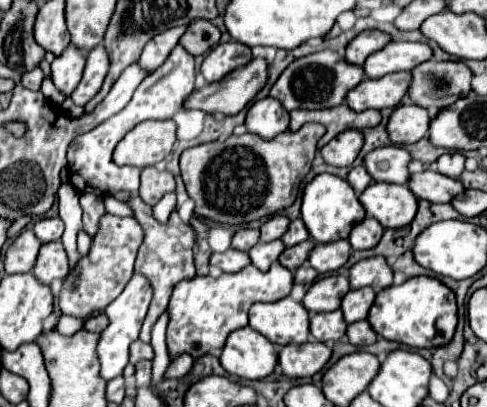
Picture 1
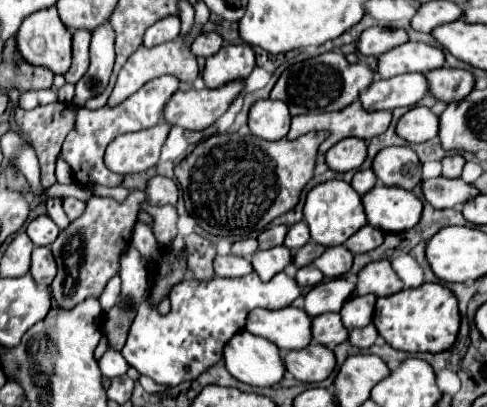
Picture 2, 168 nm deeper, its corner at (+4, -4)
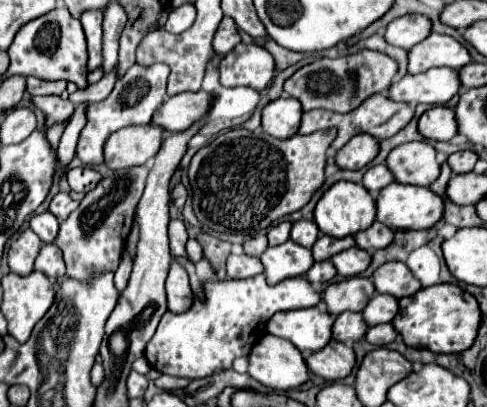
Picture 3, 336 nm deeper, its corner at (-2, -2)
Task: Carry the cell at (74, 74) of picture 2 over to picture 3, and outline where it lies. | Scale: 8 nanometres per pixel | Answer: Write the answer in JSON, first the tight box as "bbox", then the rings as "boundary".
{"bbox":[80,12,104,70],"boundary":[[[82,12],[80,22],[84,26],[86,32],[86,40],[88,40],[88,70],[96,70],[102,64],[102,18],[104,12]]]}

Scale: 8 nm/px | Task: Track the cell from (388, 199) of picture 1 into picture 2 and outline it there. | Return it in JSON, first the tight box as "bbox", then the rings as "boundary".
{"bbox":[362,184,422,232],"boundary":[[[376,184],[362,196],[368,224],[384,232],[402,232],[418,224],[422,202],[404,188]]]}

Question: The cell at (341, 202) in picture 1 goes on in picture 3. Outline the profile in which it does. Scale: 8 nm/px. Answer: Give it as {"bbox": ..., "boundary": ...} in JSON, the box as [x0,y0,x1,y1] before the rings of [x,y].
{"bbox":[314,180,376,238],"boundary":[[[344,180],[336,182],[330,190],[326,190],[314,210],[314,222],[318,224],[320,232],[334,238],[354,236],[356,232],[370,228],[374,220],[376,220],[376,200],[370,196],[370,192],[362,184],[344,182]]]}

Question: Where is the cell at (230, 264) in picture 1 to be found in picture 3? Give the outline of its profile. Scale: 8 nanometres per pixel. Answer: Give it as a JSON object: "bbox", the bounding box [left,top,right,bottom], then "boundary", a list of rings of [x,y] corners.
{"bbox":[226,256,264,278],"boundary":[[[230,256],[228,258],[228,264],[226,264],[226,270],[228,270],[228,278],[252,278],[256,274],[262,274],[264,272],[264,264],[254,258],[254,256]]]}

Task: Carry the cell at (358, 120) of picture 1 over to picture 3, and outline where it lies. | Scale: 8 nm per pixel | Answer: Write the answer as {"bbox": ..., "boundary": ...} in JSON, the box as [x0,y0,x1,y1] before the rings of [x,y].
{"bbox":[300,94,414,150],"boundary":[[[376,94],[370,96],[368,100],[364,100],[356,110],[348,112],[348,114],[338,114],[338,112],[324,112],[324,110],[316,110],[316,112],[304,112],[302,116],[302,124],[300,124],[300,134],[312,134],[316,130],[328,130],[328,128],[336,128],[336,140],[332,142],[334,150],[340,150],[352,136],[356,134],[370,134],[376,140],[384,140],[384,138],[392,138],[394,134],[398,134],[414,116],[414,108],[410,104],[404,102],[394,102],[390,100],[386,94]]]}

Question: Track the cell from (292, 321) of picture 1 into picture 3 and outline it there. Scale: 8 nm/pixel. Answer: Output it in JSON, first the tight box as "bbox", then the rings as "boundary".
{"bbox":[268,308,334,354],"boundary":[[[302,308],[278,312],[268,322],[268,332],[290,340],[300,352],[312,354],[324,348],[332,338],[334,318],[320,308]]]}

